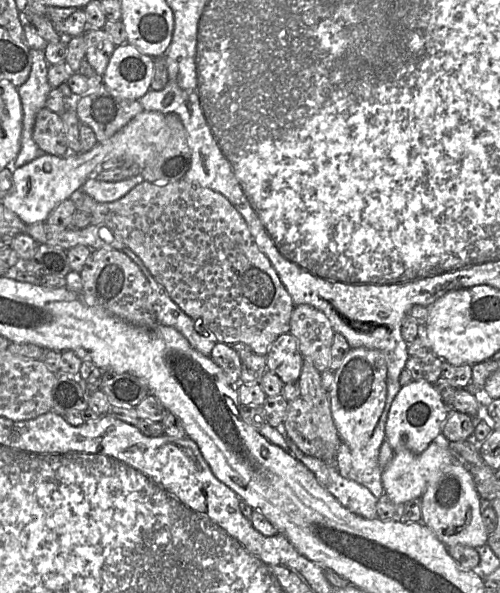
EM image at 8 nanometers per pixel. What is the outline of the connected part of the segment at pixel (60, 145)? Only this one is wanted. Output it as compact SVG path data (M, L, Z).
M43 107L37 113L32 138L47 154L66 156L69 153L64 123L57 113Z

